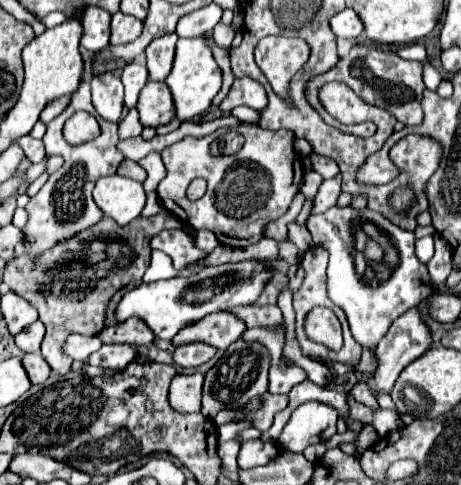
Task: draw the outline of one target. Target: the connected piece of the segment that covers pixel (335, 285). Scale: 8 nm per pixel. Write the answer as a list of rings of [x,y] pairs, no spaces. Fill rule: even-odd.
[[[333,206],[323,214],[311,216],[307,220],[307,228],[313,236],[313,244],[323,246],[329,250],[329,268],[327,268],[327,294],[335,306],[339,306],[349,320],[353,338],[367,350],[375,350],[379,340],[389,332],[395,318],[399,318],[407,308],[413,308],[421,304],[431,295],[436,294],[435,284],[427,272],[427,264],[423,264],[415,256],[415,236],[413,232],[405,232],[397,226],[393,226],[388,219],[378,212],[364,208],[358,213],[351,206],[339,208]],[[355,221],[363,224],[370,221],[377,226],[379,232],[385,232],[393,246],[399,252],[399,264],[391,272],[391,276],[385,282],[379,282],[377,286],[367,284],[363,276],[359,276],[355,270]]]

